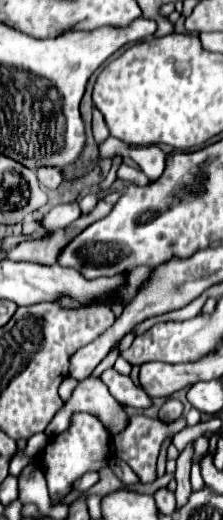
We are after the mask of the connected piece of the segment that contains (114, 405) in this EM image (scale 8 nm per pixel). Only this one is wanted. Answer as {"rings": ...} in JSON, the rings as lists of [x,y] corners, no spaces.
{"rings":[[[86,378],[76,386],[72,398],[62,406],[58,416],[54,416],[52,424],[48,424],[46,436],[56,436],[58,432],[68,430],[72,416],[80,412],[90,412],[96,416],[112,436],[122,434],[128,426],[128,414],[124,412],[124,406],[98,378]]]}

